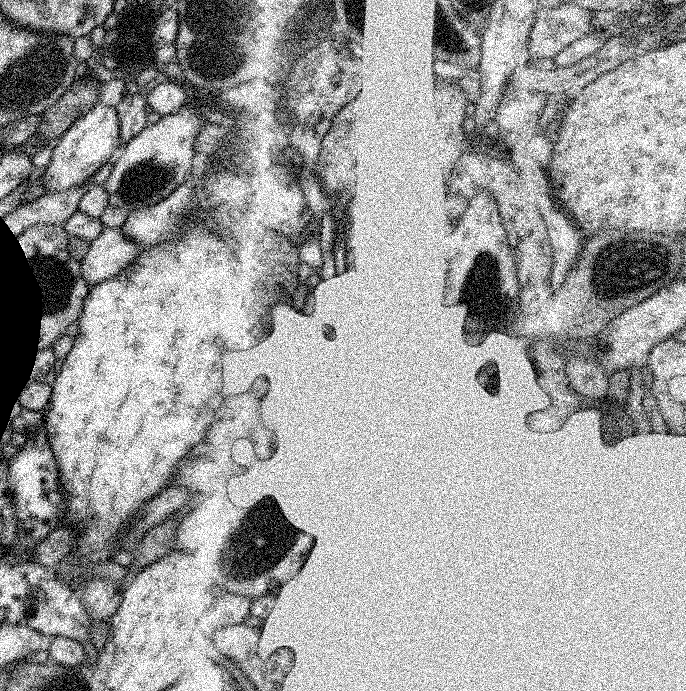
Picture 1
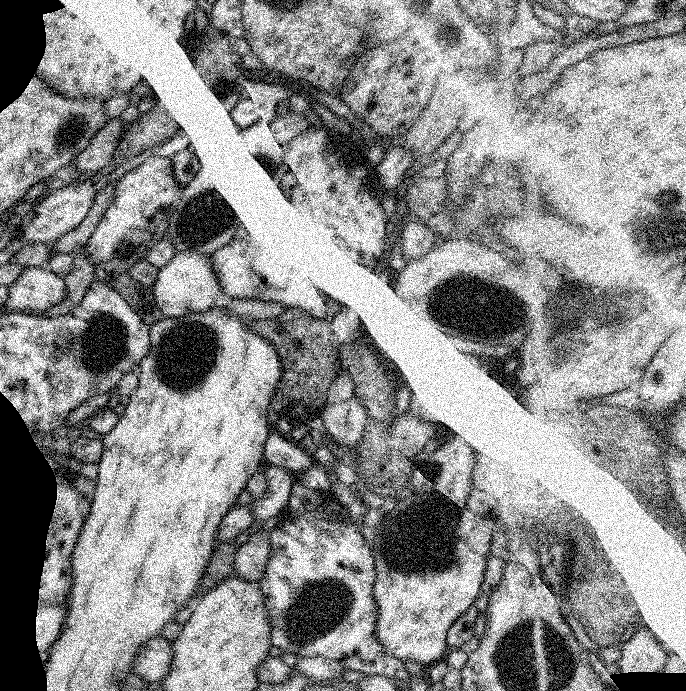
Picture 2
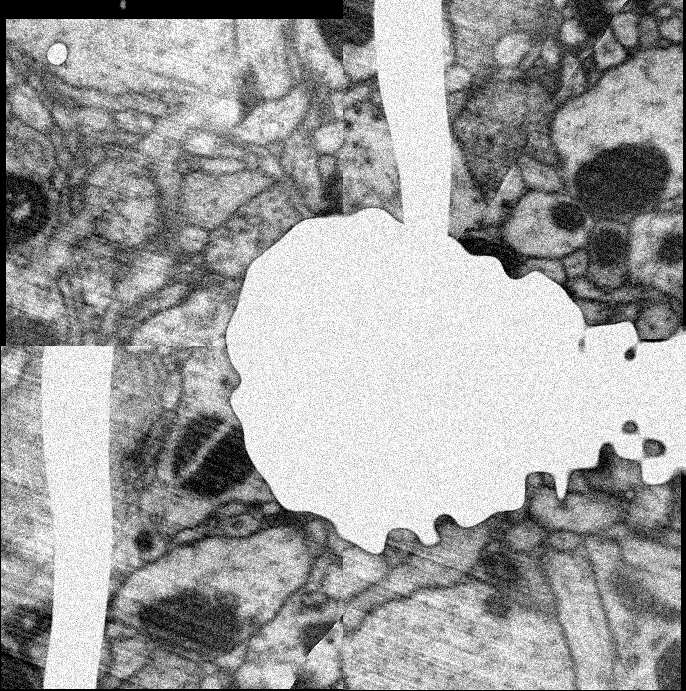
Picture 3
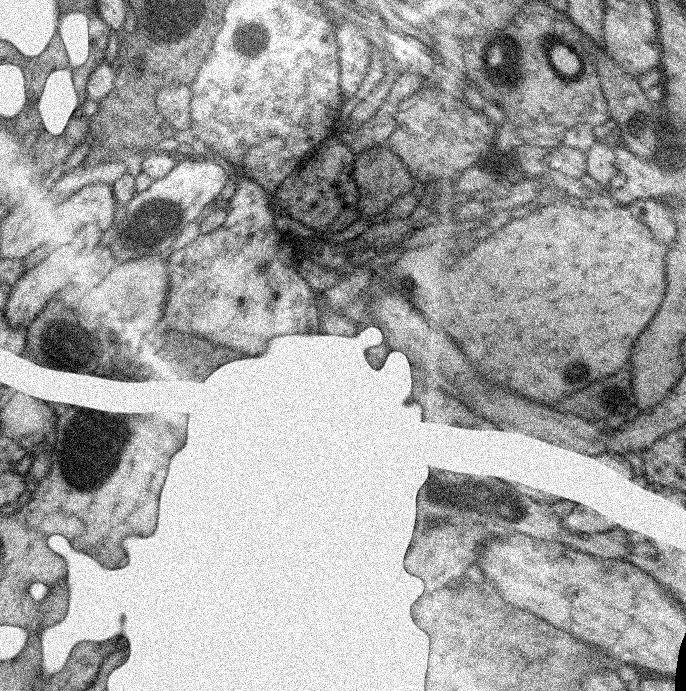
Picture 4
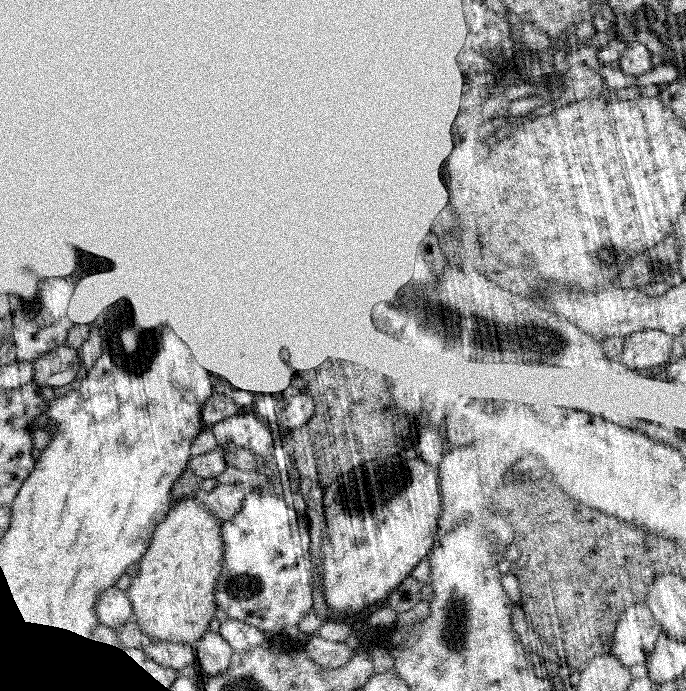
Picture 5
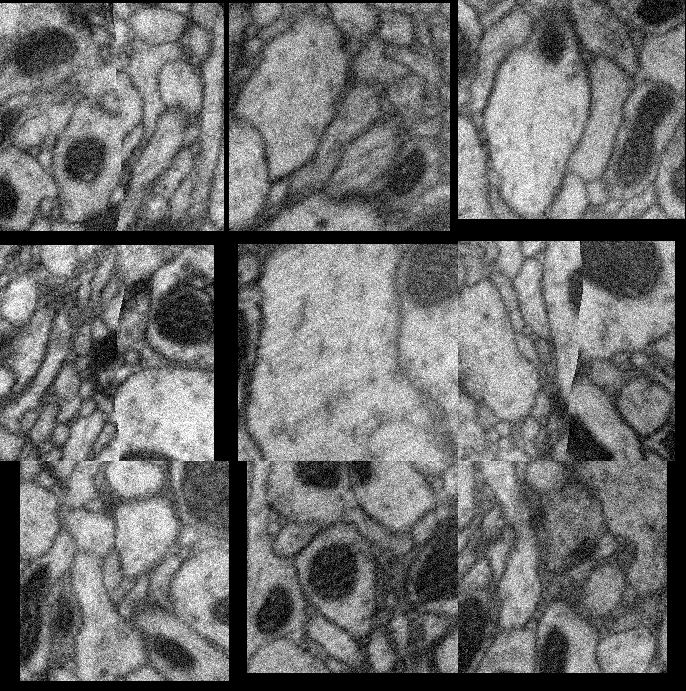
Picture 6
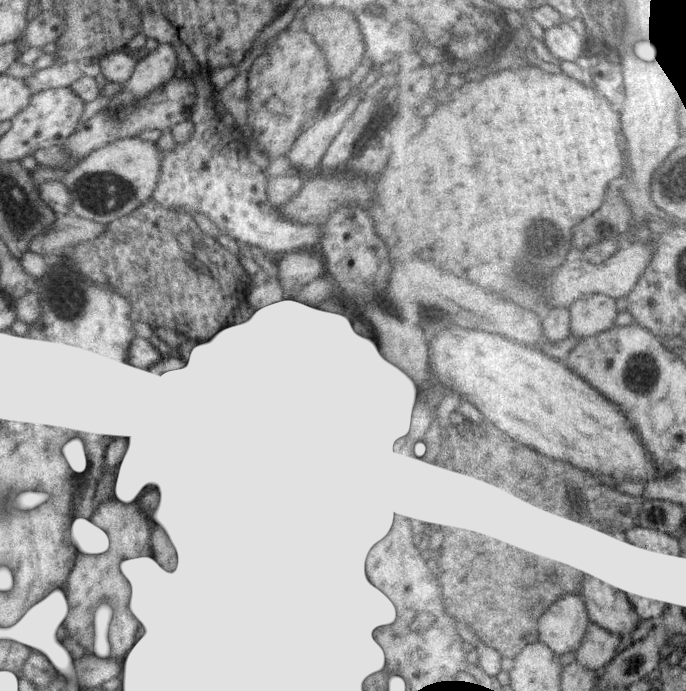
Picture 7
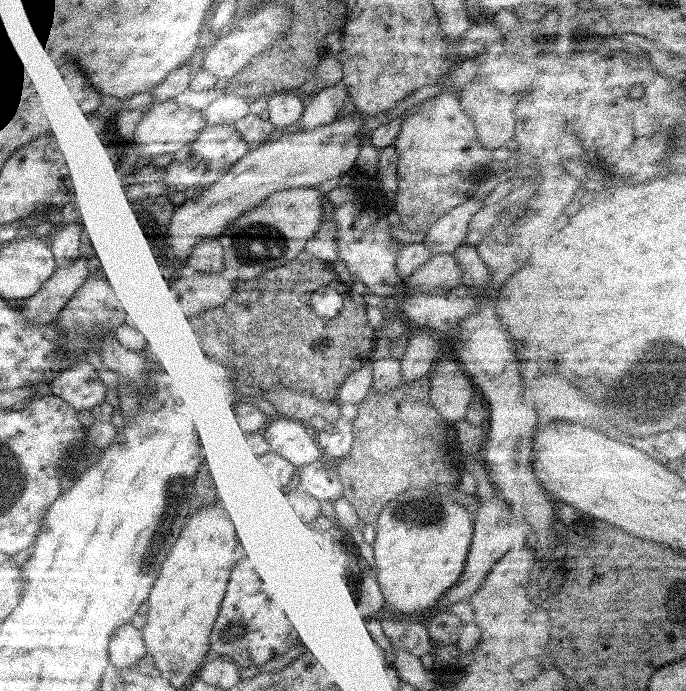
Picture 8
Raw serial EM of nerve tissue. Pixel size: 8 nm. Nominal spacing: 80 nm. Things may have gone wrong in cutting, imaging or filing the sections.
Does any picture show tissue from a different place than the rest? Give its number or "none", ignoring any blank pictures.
6

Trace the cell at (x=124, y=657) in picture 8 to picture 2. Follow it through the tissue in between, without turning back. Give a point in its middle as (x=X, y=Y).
(x=152, y=666)

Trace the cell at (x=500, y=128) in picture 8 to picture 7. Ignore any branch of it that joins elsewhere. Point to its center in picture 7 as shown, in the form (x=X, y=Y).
(x=340, y=40)

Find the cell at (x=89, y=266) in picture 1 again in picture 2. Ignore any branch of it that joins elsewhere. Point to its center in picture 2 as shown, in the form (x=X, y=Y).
(x=188, y=286)

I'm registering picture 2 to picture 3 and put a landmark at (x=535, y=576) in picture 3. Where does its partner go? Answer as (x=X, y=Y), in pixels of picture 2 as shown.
(x=661, y=250)

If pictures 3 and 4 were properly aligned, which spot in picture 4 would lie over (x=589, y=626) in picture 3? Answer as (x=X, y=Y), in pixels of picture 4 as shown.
(x=500, y=410)

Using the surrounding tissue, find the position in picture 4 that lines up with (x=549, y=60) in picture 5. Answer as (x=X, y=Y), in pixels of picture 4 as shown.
(x=549, y=158)

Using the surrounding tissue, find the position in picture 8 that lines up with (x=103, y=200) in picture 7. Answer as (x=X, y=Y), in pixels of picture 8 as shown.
(x=245, y=255)

